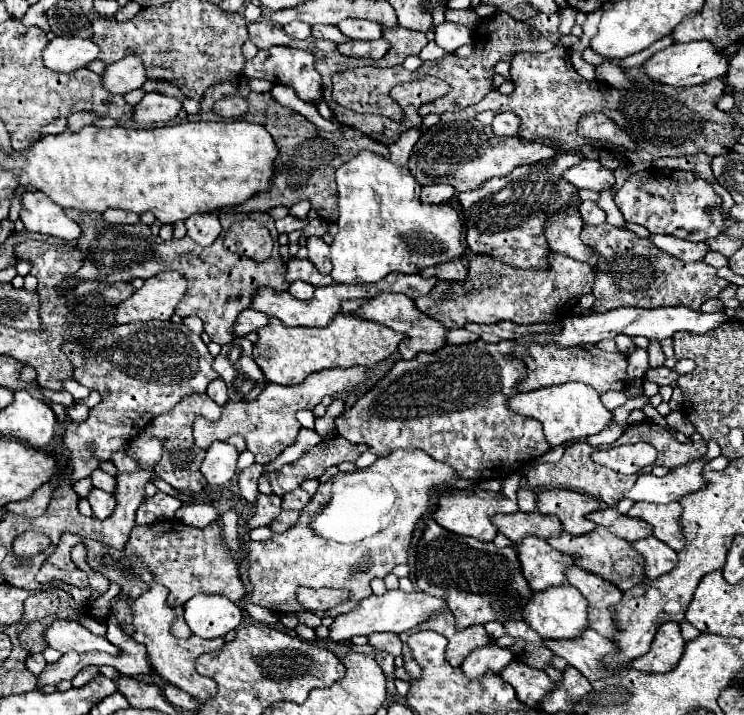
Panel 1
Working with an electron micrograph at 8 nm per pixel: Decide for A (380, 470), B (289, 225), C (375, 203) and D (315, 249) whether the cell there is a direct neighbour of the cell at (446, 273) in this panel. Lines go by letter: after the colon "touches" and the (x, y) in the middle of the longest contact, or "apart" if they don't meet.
A: apart
B: apart
C: touches (440, 264)
D: apart

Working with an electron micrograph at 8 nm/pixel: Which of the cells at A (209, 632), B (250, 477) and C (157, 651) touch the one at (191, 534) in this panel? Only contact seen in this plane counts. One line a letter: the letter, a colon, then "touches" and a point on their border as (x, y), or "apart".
A: touches (214, 595)
B: apart
C: touches (165, 588)

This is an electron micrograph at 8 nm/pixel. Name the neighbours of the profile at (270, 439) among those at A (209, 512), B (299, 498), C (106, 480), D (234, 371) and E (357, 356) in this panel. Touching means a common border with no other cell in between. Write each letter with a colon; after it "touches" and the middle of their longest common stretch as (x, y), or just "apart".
A: apart
B: apart
C: apart
D: touches (249, 400)
E: touches (317, 371)

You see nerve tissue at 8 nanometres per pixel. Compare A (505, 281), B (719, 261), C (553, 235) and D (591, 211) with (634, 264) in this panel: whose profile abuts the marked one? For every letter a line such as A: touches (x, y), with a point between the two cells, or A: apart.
A: touches (594, 279)
B: touches (709, 264)
C: touches (589, 245)
D: touches (594, 225)

